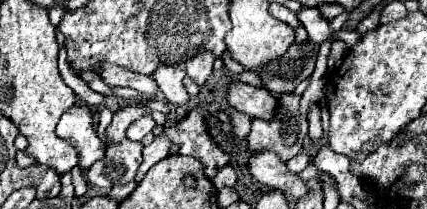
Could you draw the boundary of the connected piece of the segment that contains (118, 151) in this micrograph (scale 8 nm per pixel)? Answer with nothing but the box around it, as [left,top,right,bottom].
[86,108,142,191]

